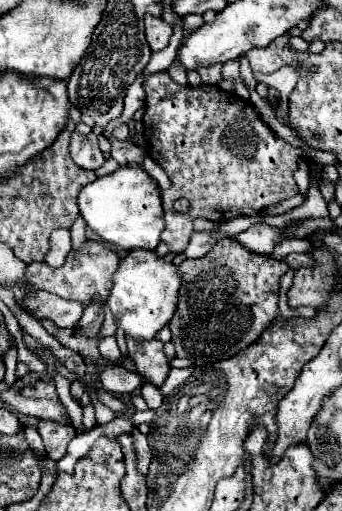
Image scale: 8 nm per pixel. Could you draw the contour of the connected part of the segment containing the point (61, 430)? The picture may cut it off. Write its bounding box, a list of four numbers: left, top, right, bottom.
[37,420,75,460]

